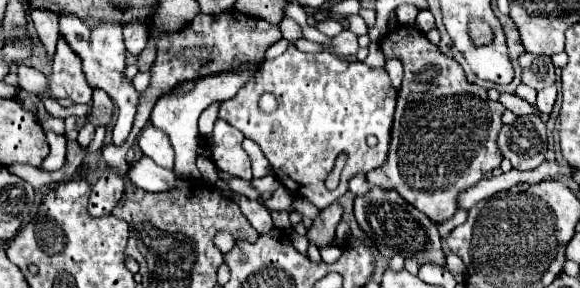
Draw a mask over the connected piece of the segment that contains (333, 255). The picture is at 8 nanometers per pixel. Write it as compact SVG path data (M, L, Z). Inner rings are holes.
M329 245L320 249L321 258L326 263L334 263L342 254L342 249L334 245Z

